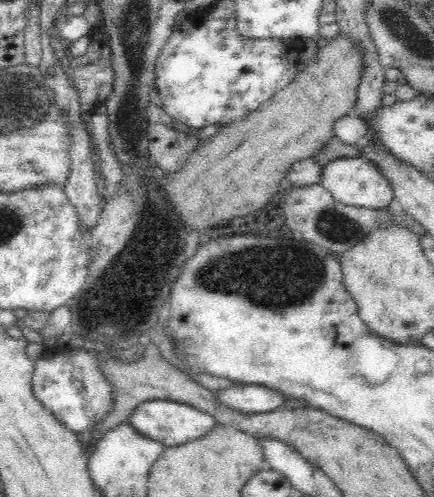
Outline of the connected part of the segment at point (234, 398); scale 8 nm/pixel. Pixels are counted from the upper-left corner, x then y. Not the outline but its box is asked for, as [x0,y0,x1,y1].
[215,384,288,414]

